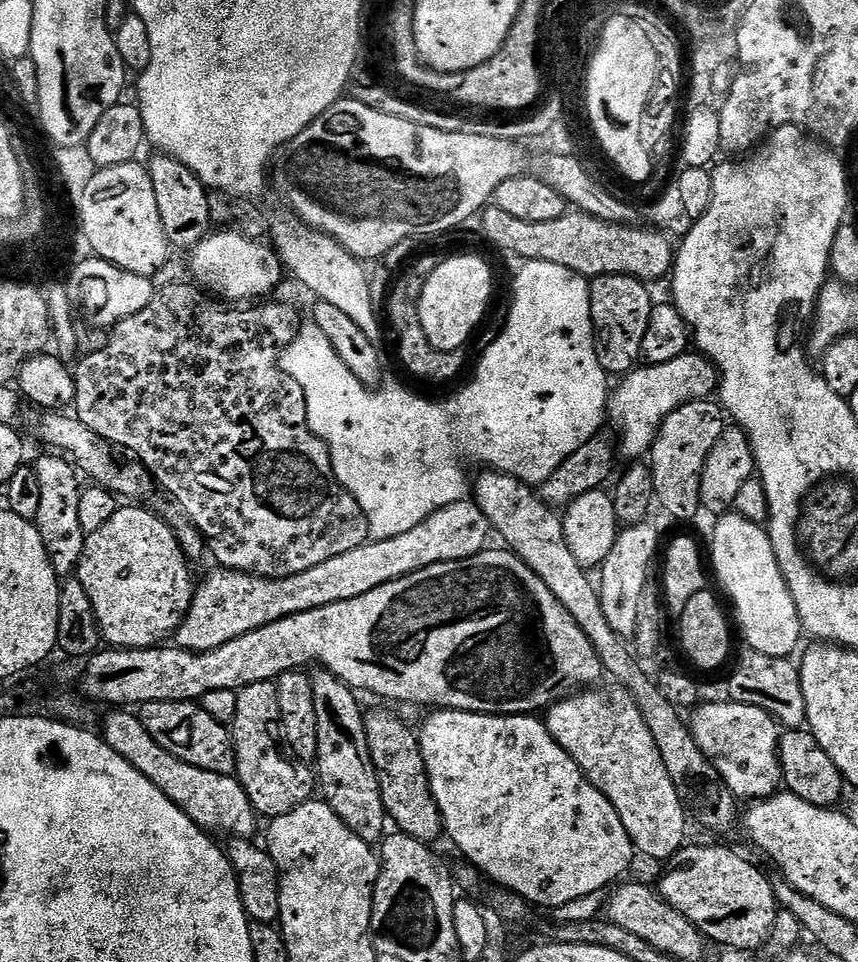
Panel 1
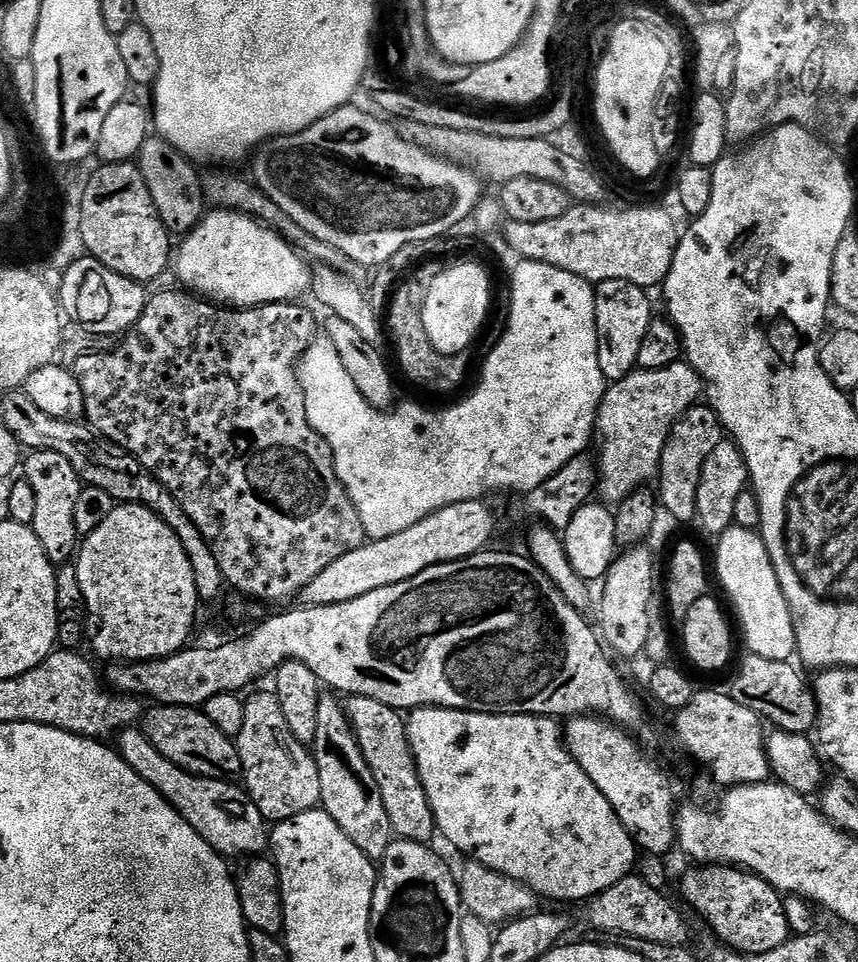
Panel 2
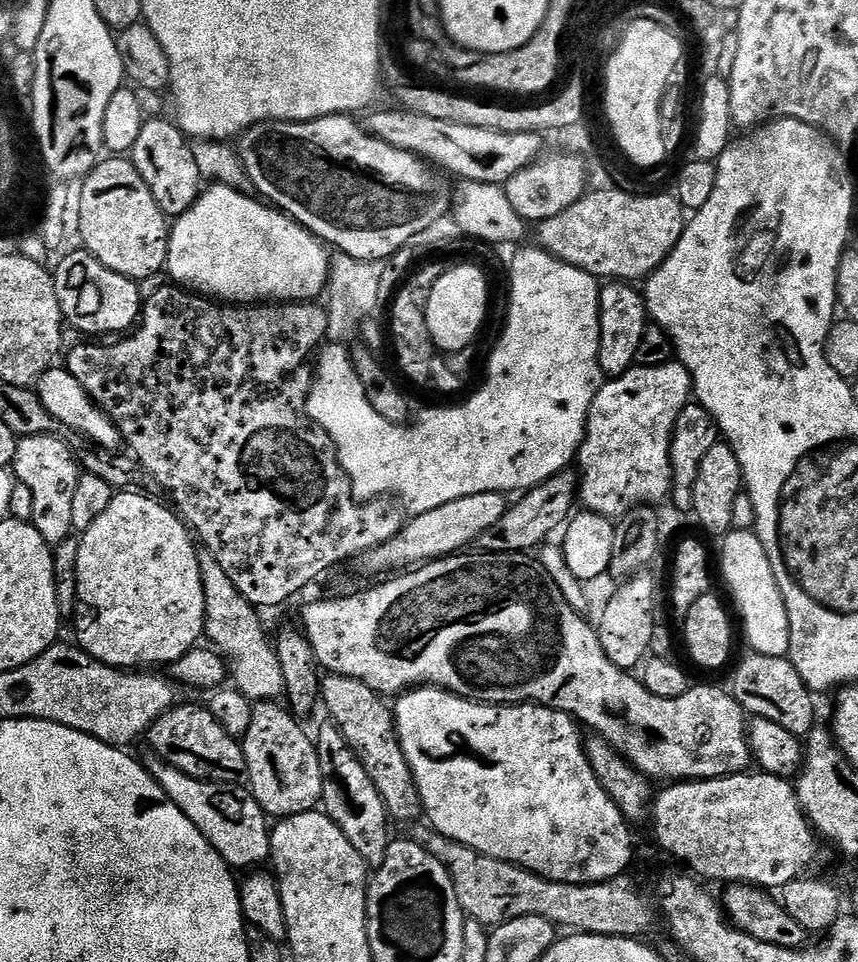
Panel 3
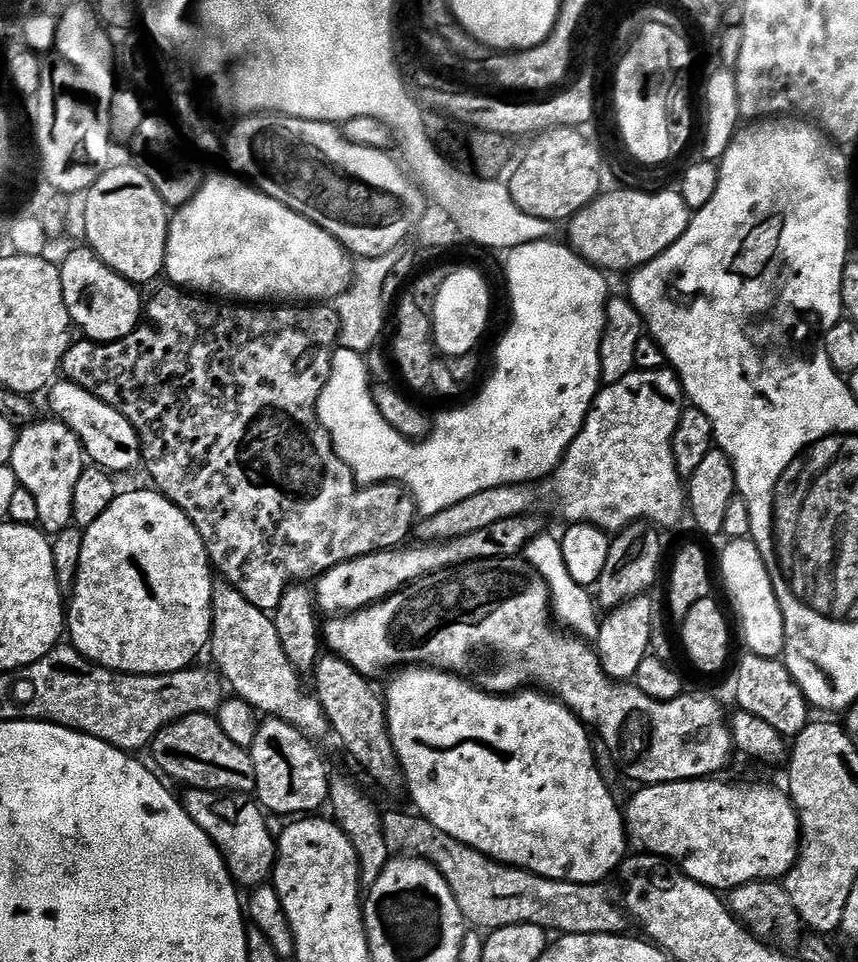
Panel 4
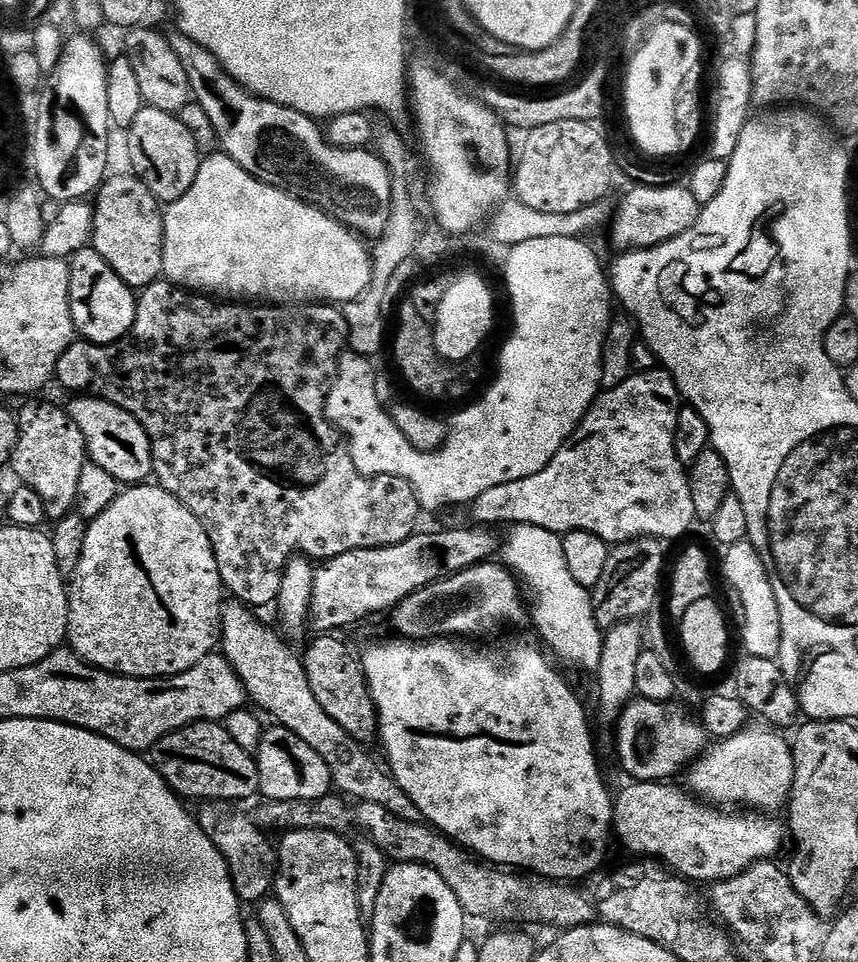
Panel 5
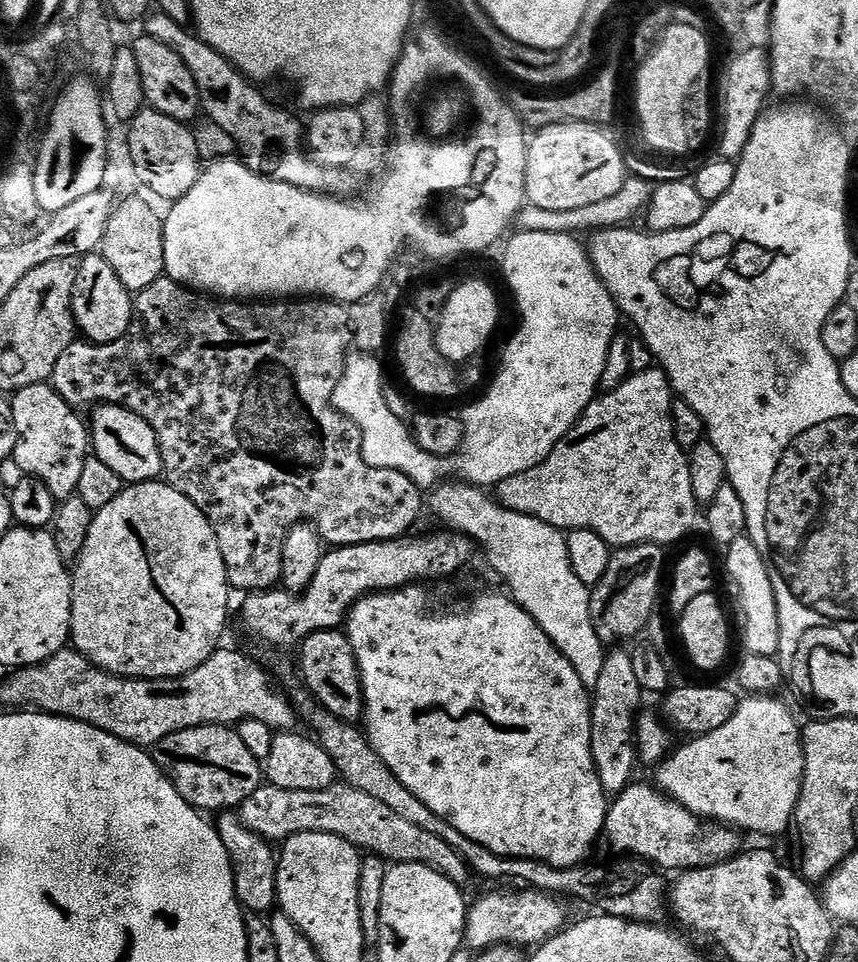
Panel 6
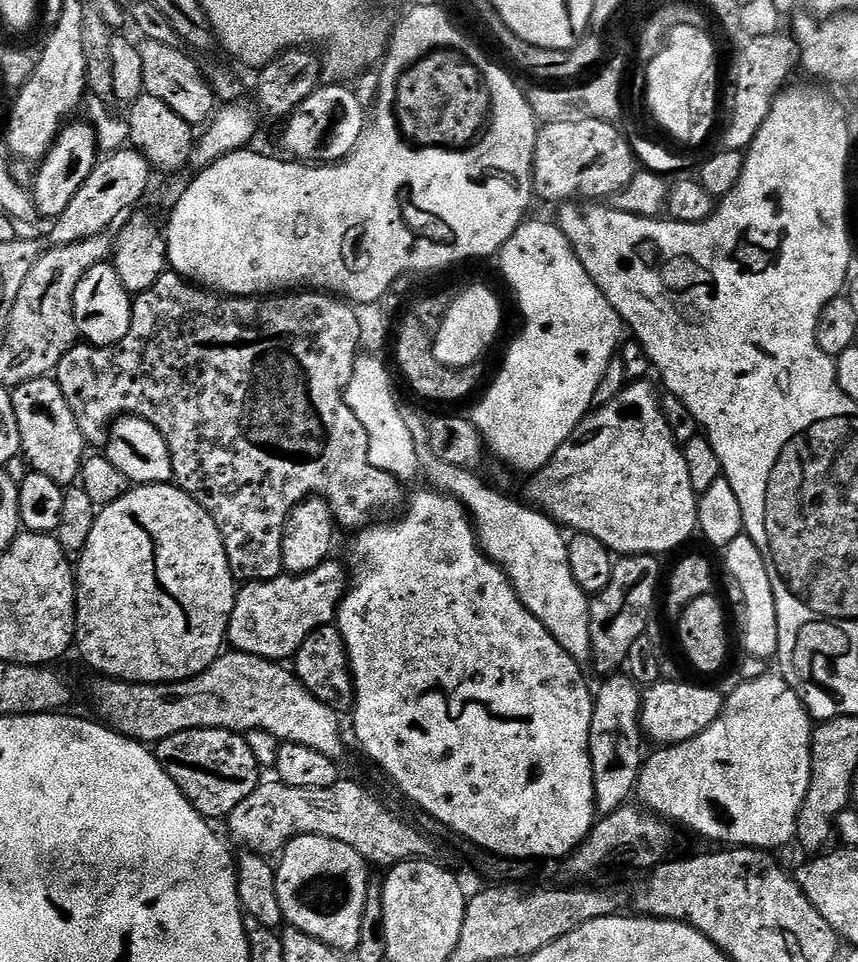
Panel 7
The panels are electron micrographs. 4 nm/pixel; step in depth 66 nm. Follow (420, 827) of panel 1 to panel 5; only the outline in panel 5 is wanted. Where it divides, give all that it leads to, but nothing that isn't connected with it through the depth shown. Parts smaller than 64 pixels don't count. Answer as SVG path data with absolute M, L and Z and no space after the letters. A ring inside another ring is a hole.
M320 634L320 637L302 652L306 678L310 682L310 690L314 690L314 698L322 705L322 710L346 730L346 734L361 742L375 741L378 736L378 717L376 703L372 700L372 691L368 689L368 681L361 661L352 657L352 652L339 640L336 634Z

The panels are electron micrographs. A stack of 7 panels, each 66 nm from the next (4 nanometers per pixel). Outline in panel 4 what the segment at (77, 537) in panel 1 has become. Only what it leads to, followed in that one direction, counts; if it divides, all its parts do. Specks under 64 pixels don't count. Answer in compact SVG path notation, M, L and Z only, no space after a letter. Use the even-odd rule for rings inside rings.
M33 419L16 433L10 469L16 475L15 483L30 490L35 505L38 506L36 524L45 533L55 534L73 527L74 486L82 478L86 467L86 453L80 445L80 439L60 420Z

